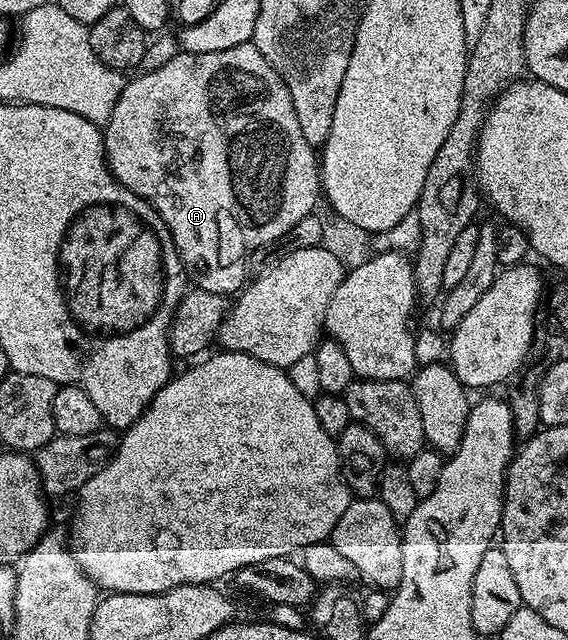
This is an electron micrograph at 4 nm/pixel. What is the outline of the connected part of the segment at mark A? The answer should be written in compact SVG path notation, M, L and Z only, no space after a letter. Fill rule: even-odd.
M251 42L241 44L237 48L225 48L225 52L201 52L188 54L181 52L169 60L169 64L161 64L161 68L143 70L136 73L135 79L124 85L121 96L102 127L103 153L107 155L107 168L125 188L129 188L137 196L149 203L165 220L169 232L173 236L173 244L183 261L184 271L198 289L205 292L234 295L242 291L247 274L247 255L259 246L268 246L276 242L297 220L305 220L305 216L316 213L315 205L321 202L321 162L317 157L316 147L305 140L301 132L301 124L297 124L297 112L293 112L293 100L289 96L289 88L283 83L283 77L275 71L261 56L261 52Z

